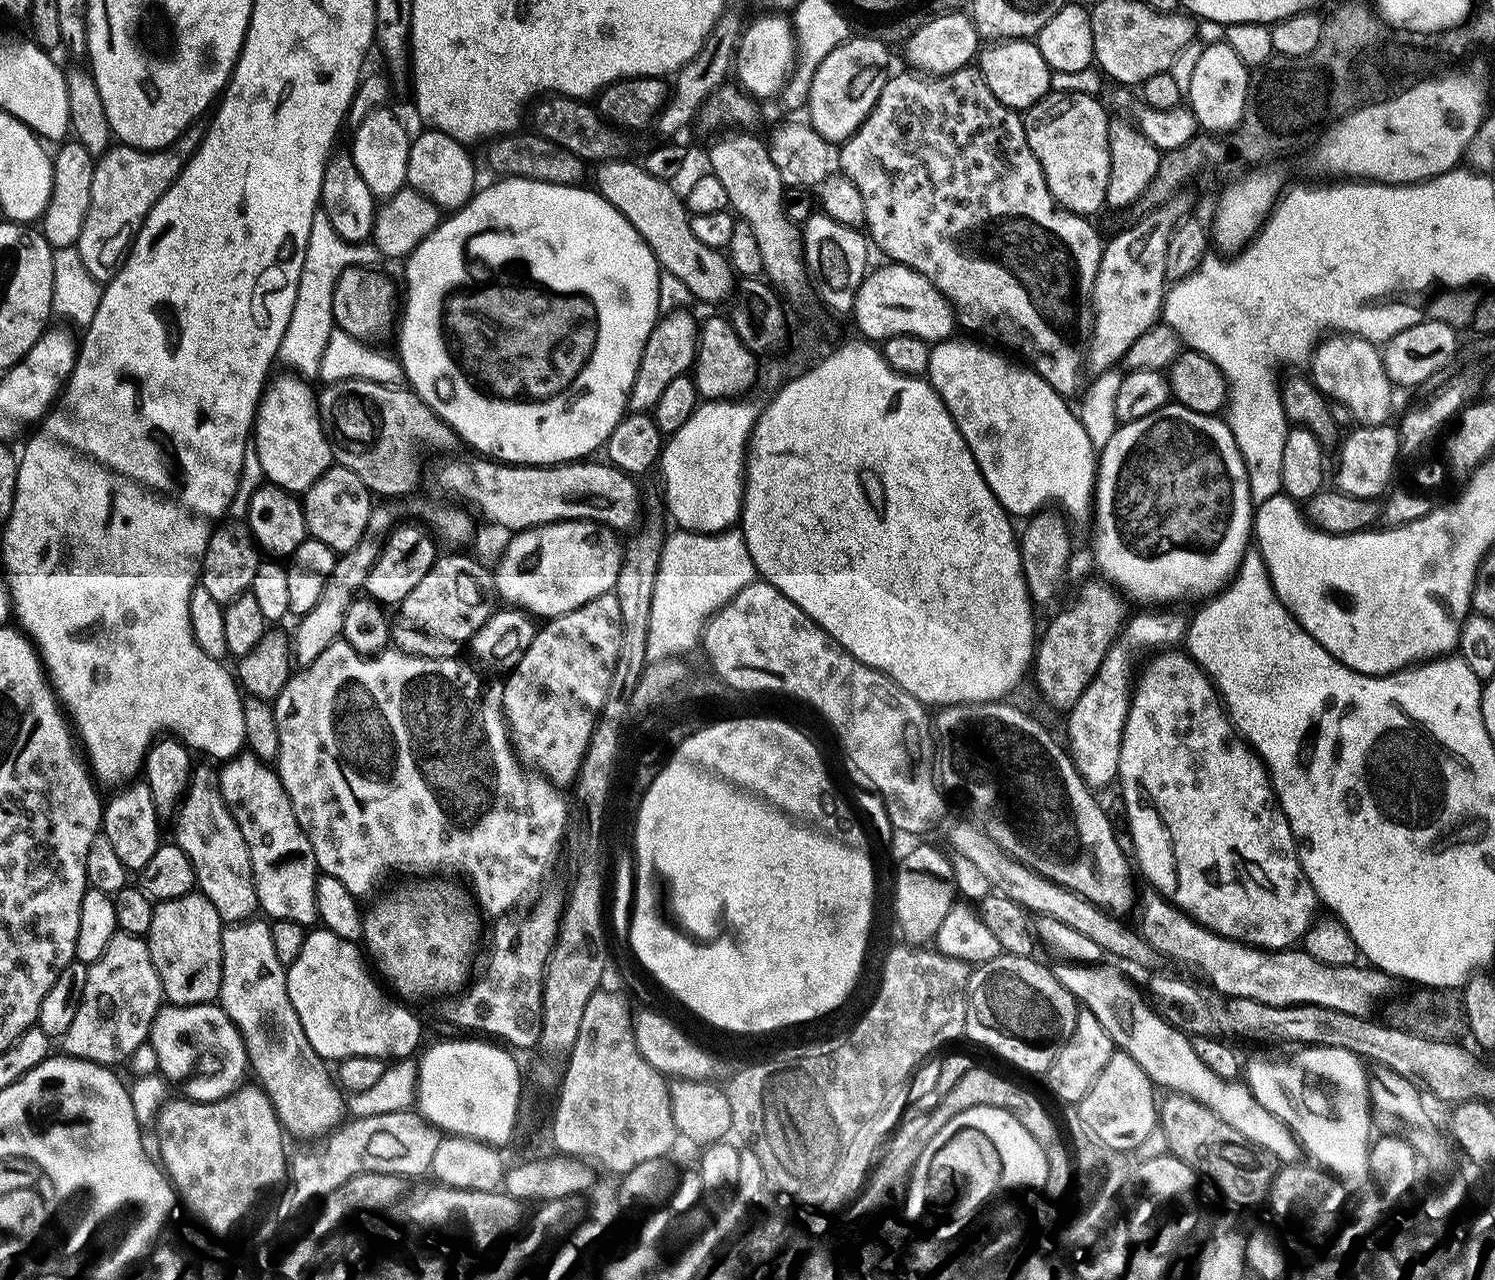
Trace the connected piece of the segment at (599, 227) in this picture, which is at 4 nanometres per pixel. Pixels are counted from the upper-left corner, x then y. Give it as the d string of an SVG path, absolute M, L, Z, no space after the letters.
M504 178L496 183L500 184L486 189L485 192L484 189L477 191L467 206L461 208L459 212L449 215L441 223L439 230L434 234L430 234L430 238L426 238L426 242L422 242L422 246L418 246L418 250L414 250L412 255L407 257L408 292L406 288L406 299L402 304L402 319L398 324L398 341L400 340L398 360L404 366L407 383L412 391L419 394L422 402L426 402L426 406L430 406L430 410L434 410L436 415L441 416L455 430L457 437L463 443L465 440L476 451L473 453L484 458L491 458L501 464L511 464L513 466L555 466L557 464L580 462L591 457L588 456L591 452L596 452L599 448L601 451L607 445L610 434L614 434L614 430L623 422L626 413L629 411L628 396L632 393L634 378L638 374L638 366L642 362L642 354L646 350L646 342L662 316L662 311L660 312L660 276L662 277L662 269L656 263L654 253L648 249L646 242L638 234L638 230L634 230L634 226L630 226L628 219L614 206L610 206L610 202L603 200L599 192L595 190L587 192L587 187L584 186L567 188L566 186L554 186L537 180Z

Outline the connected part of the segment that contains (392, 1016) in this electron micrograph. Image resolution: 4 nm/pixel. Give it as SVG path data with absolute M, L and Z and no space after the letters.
M327 930L316 931L307 933L302 952L288 968L288 993L294 1002L294 1010L298 1010L298 1018L306 1030L306 1038L310 1038L310 1046L314 1046L320 1059L325 1062L339 1062L351 1056L415 1057L422 1048L420 1039L424 1036L424 1028L420 1025L419 1018L408 1009L411 1007L397 1002L383 987L380 989L376 985L377 977L370 971L365 953L353 941L338 938L338 934Z

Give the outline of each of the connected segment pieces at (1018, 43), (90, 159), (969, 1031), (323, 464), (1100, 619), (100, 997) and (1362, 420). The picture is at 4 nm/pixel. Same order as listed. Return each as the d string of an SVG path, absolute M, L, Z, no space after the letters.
M1002 40L989 43L979 53L978 67L986 78L986 86L994 90L994 98L998 98L1002 106L1013 108L1021 114L1027 113L1028 109L1045 100L1054 88L1052 67L1048 65L1046 58L1042 58L1042 50L1032 40Z
M64 142L59 145L60 153L55 153L52 169L54 170L54 190L50 206L42 221L44 237L54 249L75 248L82 238L86 226L86 214L90 214L90 194L94 194L94 170L97 157L86 150L86 146L75 142Z
M1001 954L969 975L966 1036L997 1052L1006 1063L1043 1077L1076 1029L1082 1010L1070 990L1058 982L1055 971L1030 956Z
M295 374L283 375L277 375L265 387L264 398L256 412L254 450L262 462L267 483L293 494L303 494L310 490L310 486L314 486L314 482L318 482L318 478L322 478L322 474L326 474L334 467L334 444L326 431L324 421L320 419L320 405L317 393L312 393L313 385Z
M1107 581L1086 583L1072 606L1060 613L1041 635L1034 660L1034 676L1041 694L1062 712L1072 711L1097 676L1112 645L1128 620L1125 597Z
M117 931L110 946L106 946L106 954L88 965L82 1006L78 1006L74 1026L62 1037L63 1051L105 1066L131 1061L132 1055L149 1043L152 1021L164 1003L164 988L160 985L147 939Z
M1347 334L1329 335L1312 357L1310 379L1329 401L1346 406L1357 425L1365 428L1382 427L1392 420L1392 403L1397 393L1386 374L1381 349L1368 340Z

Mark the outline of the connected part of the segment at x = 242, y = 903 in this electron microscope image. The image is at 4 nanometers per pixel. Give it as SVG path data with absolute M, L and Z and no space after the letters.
M200 767L193 771L192 783L175 813L175 820L174 843L190 858L199 891L218 910L225 925L249 923L255 917L252 915L261 911L250 846L246 846L246 838L220 792L215 771Z

